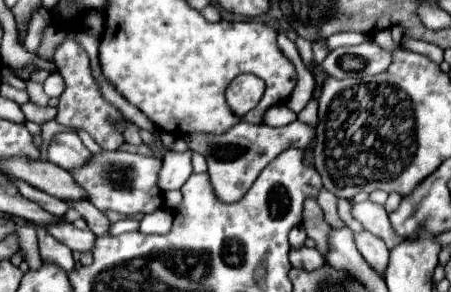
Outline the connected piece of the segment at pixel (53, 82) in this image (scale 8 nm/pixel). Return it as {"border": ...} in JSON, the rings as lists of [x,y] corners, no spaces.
{"border":[[[50,73],[50,77],[44,81],[44,93],[48,97],[60,97],[64,91],[64,79],[60,73]]]}

